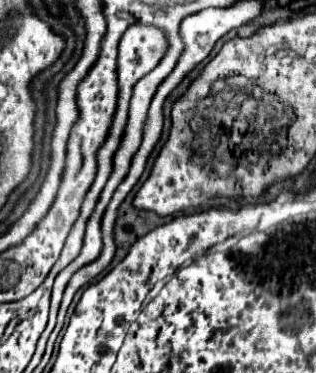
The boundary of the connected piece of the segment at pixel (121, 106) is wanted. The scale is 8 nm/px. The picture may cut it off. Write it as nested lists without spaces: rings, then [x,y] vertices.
[[[131,25],[123,37],[121,37],[121,43],[119,43],[119,51],[117,51],[117,81],[119,81],[119,93],[117,93],[117,107],[115,107],[115,117],[113,117],[113,123],[111,123],[111,129],[109,129],[109,135],[107,135],[107,141],[103,141],[103,145],[97,149],[97,173],[95,173],[95,181],[91,185],[91,189],[85,193],[85,199],[83,199],[83,205],[81,205],[81,213],[75,221],[75,225],[71,227],[71,241],[75,241],[75,233],[83,233],[85,231],[85,221],[89,219],[97,199],[99,199],[99,193],[113,169],[113,153],[119,145],[119,139],[123,135],[123,127],[125,127],[125,121],[127,121],[127,109],[129,109],[129,97],[131,97],[131,91],[133,91],[133,85],[145,75],[149,73],[157,63],[159,59],[163,57],[165,53],[165,37],[159,29],[155,27],[147,27],[147,25]]]

